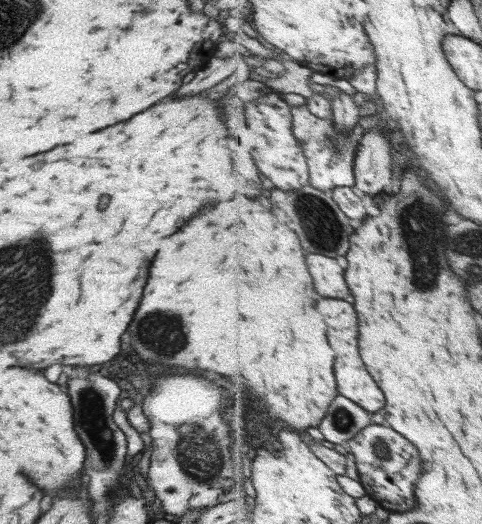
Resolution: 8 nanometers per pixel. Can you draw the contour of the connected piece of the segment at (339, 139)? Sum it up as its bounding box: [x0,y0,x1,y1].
[292,105,366,193]

